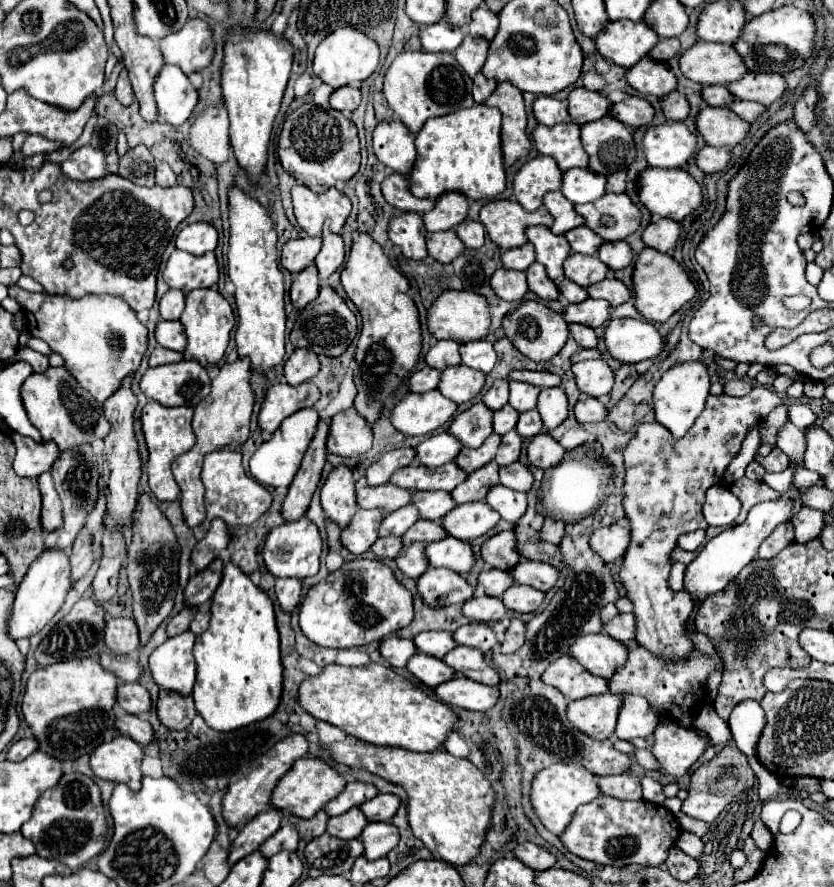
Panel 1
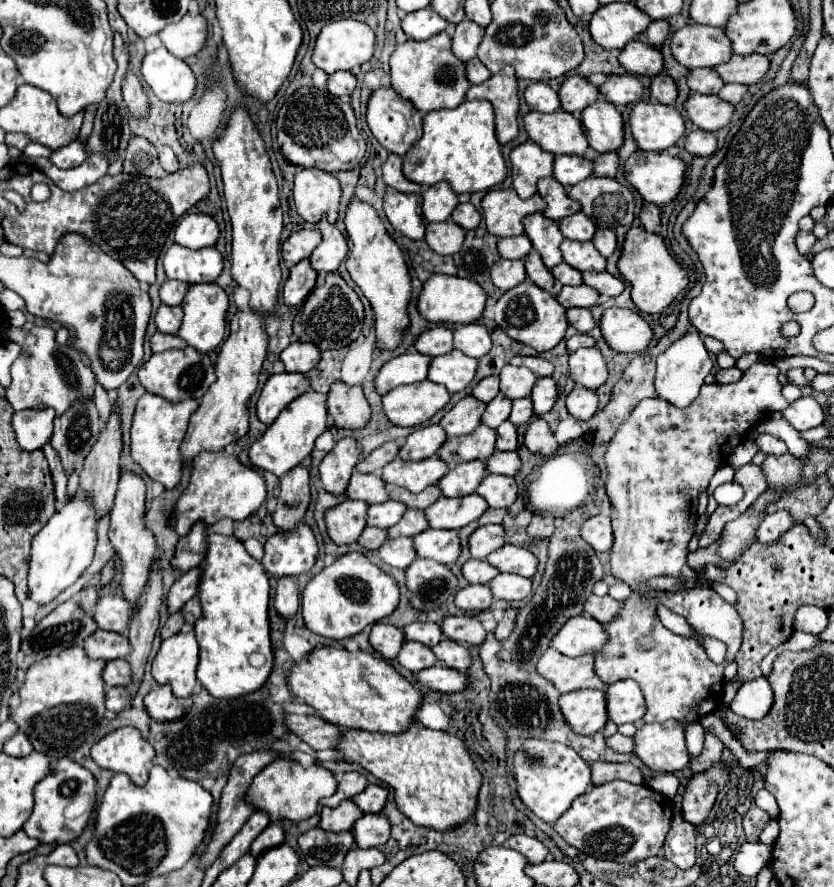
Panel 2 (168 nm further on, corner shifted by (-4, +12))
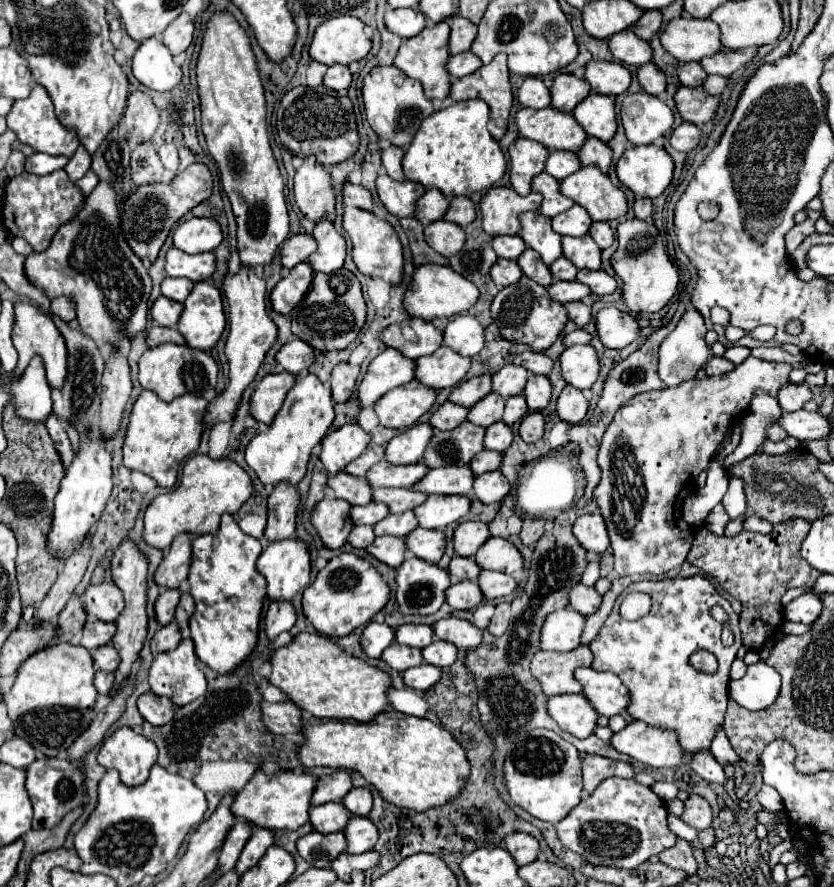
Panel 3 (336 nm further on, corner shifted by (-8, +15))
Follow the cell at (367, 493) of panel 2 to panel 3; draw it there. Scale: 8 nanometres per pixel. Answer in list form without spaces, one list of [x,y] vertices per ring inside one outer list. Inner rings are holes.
[[[340,471],[328,477],[328,487],[338,499],[348,501],[350,505],[368,505],[372,501],[372,489],[364,477],[358,479]]]

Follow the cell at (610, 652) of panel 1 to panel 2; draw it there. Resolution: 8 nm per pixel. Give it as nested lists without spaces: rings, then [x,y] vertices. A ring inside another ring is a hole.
[[[582,614],[568,620],[568,624],[564,624],[564,628],[560,628],[560,632],[554,636],[550,646],[566,656],[584,656],[600,652],[606,644],[608,632],[604,626],[592,616]]]

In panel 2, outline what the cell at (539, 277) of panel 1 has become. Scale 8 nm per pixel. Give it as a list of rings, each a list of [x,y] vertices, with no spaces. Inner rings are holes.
[[[532,250],[526,258],[524,258],[524,264],[526,264],[526,274],[528,274],[528,278],[536,284],[536,286],[540,286],[542,290],[552,290],[552,286],[554,286],[554,276],[552,276],[552,272],[542,264],[542,258],[540,258],[540,254],[536,252],[536,250]]]

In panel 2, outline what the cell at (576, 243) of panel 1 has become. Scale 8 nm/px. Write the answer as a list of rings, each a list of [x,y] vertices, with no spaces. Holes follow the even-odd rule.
[[[582,212],[564,218],[560,222],[560,230],[570,240],[592,240],[594,234],[596,234],[596,226]]]

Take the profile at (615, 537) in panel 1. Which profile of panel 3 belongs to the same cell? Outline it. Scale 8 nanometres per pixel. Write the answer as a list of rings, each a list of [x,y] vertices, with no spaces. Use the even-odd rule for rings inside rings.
[[[600,513],[578,517],[572,525],[572,533],[588,553],[604,553],[610,547],[608,531]]]

